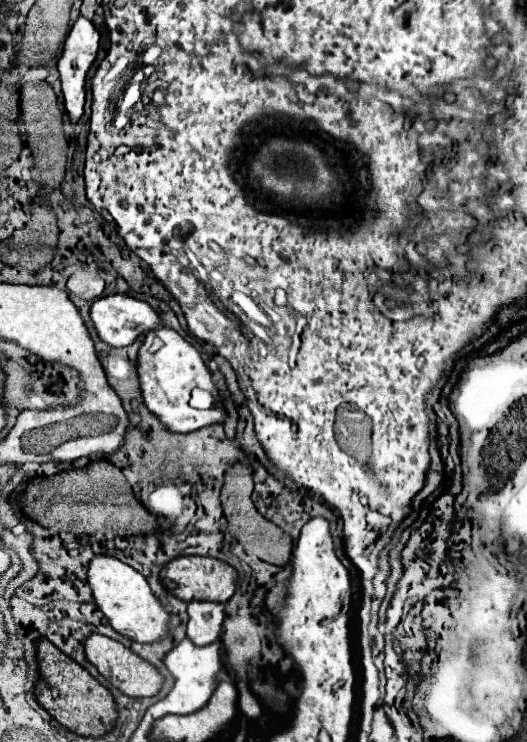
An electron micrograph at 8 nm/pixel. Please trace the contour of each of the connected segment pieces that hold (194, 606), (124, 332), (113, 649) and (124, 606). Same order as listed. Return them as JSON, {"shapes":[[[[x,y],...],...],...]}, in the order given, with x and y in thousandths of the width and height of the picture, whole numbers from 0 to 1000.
{"shapes":[[[[359,811],[359,838],[355,838],[355,860],[366,863],[366,868],[385,871],[400,868],[416,860],[427,833],[427,817],[419,811]]],[[[241,396],[188,402],[173,415],[173,429],[188,456],[207,466],[245,466],[260,453],[306,437],[302,423],[279,407]]],[[[173,854],[161,865],[161,881],[165,881],[165,889],[188,903],[192,911],[199,911],[218,927],[226,927],[230,933],[237,933],[252,941],[294,938],[309,925],[313,914],[302,908],[302,903],[290,895],[283,895],[279,889],[271,889],[268,884],[260,884],[256,879],[249,879],[245,873],[237,873],[233,868],[226,868],[222,863],[211,863],[211,860],[188,857],[188,854]]],[[[180,749],[169,760],[165,776],[169,776],[169,790],[176,795],[180,814],[226,854],[268,868],[290,868],[321,857],[324,830],[298,809],[298,803],[287,798],[279,782],[260,768],[211,749]]]]}

